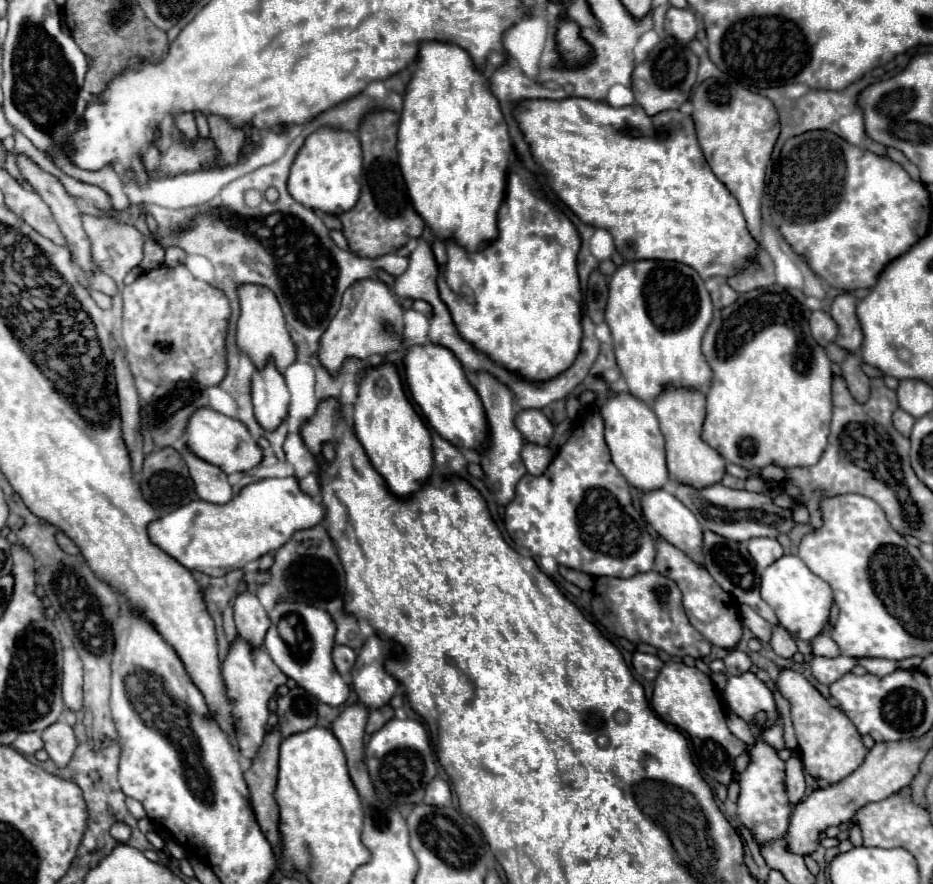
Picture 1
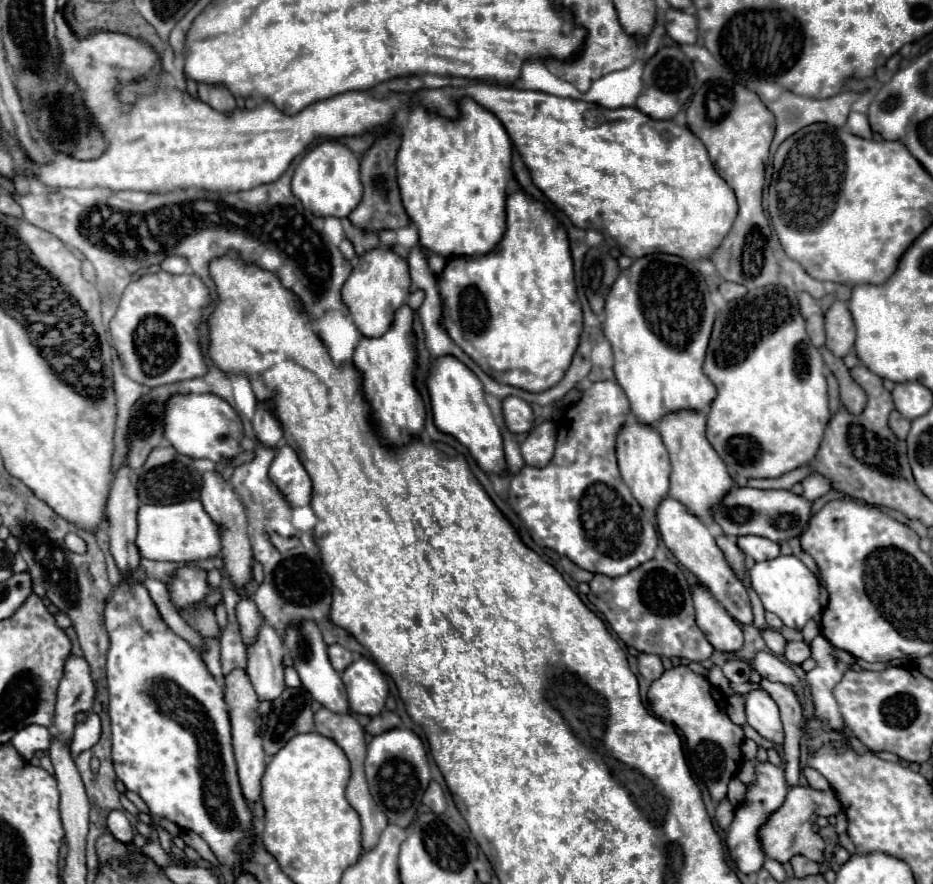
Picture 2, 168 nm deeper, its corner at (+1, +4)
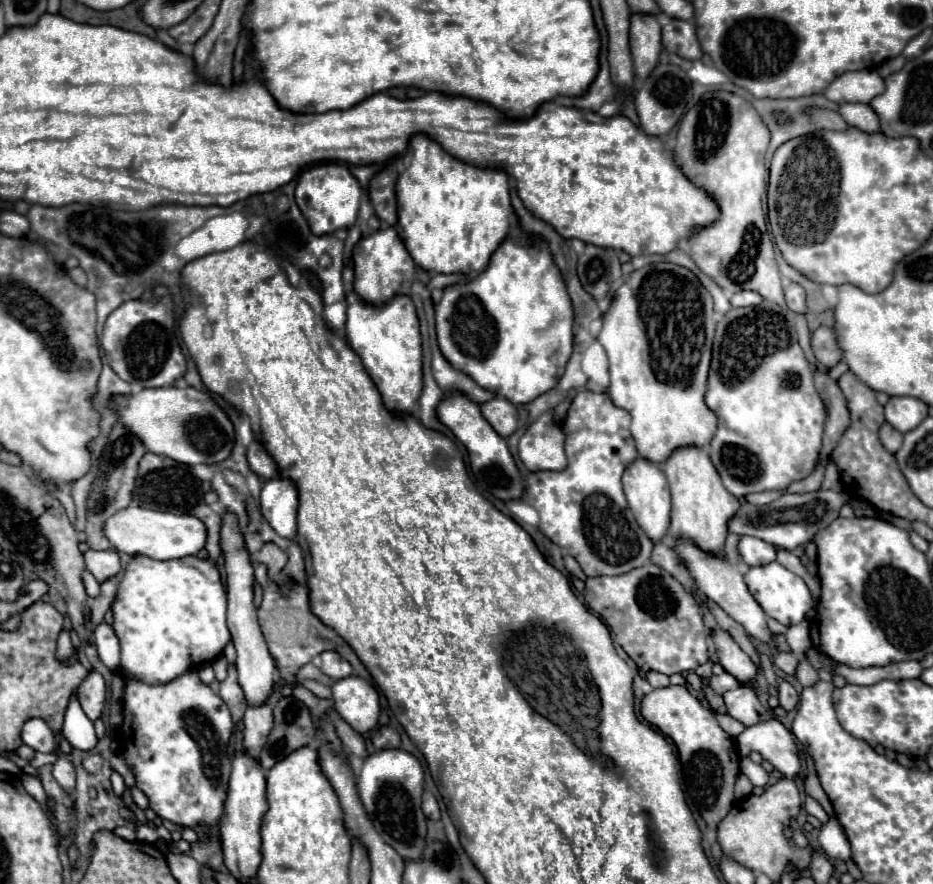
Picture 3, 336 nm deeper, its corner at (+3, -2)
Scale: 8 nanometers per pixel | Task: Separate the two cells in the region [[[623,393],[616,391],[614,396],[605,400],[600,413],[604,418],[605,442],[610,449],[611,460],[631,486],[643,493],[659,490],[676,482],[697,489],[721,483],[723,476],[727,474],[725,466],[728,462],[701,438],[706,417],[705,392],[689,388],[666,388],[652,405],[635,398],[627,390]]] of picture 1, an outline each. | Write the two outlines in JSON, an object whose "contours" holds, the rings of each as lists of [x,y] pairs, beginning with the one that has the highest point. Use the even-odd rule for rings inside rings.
{"contours":[[[[666,388],[651,405],[658,418],[660,431],[665,438],[665,454],[669,481],[684,484],[691,488],[707,488],[721,483],[727,474],[725,458],[708,446],[701,438],[703,422],[706,417],[706,395],[703,391],[689,388]]],[[[624,390],[623,393],[616,391],[615,395],[605,400],[600,408],[605,423],[605,442],[610,449],[611,460],[636,490],[642,493],[659,490],[659,488],[668,486],[670,481],[665,454],[665,438],[660,431],[658,418],[654,415],[651,405],[635,398],[627,390]]]]}

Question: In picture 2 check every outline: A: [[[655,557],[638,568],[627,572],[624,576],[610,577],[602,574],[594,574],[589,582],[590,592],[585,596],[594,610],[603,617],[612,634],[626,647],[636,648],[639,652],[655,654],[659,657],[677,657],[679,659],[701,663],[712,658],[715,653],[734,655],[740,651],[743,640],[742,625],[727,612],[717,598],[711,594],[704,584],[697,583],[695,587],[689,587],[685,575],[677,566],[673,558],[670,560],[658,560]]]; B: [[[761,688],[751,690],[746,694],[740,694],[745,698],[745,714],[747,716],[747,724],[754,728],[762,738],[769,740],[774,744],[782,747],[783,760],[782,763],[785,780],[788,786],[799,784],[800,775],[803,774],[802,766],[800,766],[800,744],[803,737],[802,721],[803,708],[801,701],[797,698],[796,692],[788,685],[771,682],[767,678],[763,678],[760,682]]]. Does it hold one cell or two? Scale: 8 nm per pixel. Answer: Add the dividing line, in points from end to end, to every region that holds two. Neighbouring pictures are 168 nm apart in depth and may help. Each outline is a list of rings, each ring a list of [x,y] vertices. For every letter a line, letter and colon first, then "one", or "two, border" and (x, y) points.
A: two, border (692, 588), (691, 600), (696, 625), (715, 652)
B: two, border (761, 688), (778, 707), (783, 731), (781, 746)

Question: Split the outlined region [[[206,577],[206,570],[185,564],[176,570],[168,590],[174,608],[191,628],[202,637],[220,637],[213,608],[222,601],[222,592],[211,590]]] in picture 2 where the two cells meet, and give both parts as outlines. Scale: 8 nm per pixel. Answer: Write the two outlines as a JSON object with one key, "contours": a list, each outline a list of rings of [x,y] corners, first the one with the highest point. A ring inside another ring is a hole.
{"contours":[[[[191,564],[178,568],[174,574],[174,580],[168,585],[174,608],[185,609],[200,601],[214,608],[222,601],[222,592],[211,590],[207,585],[206,577],[206,570]]],[[[200,601],[198,604],[180,609],[179,614],[202,637],[220,637],[220,628],[217,625],[215,612],[213,611],[212,606],[208,606],[204,601]]]]}

